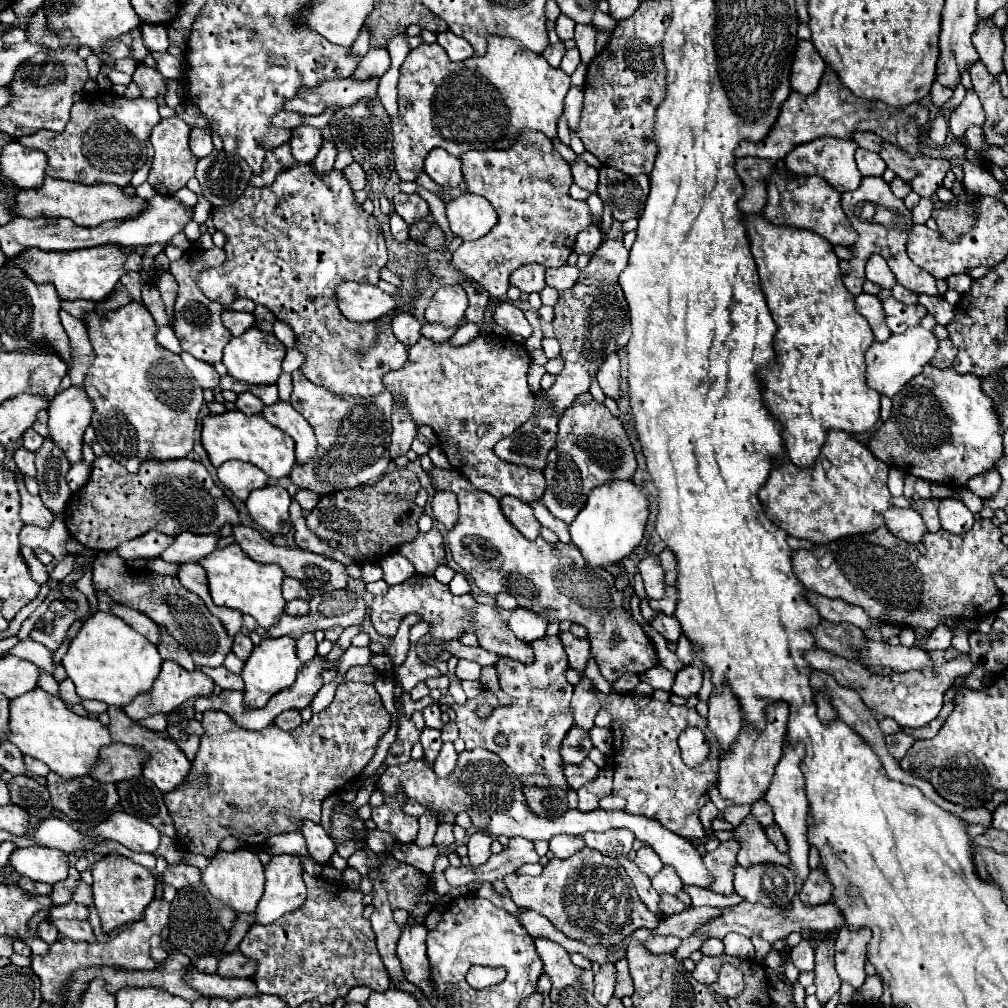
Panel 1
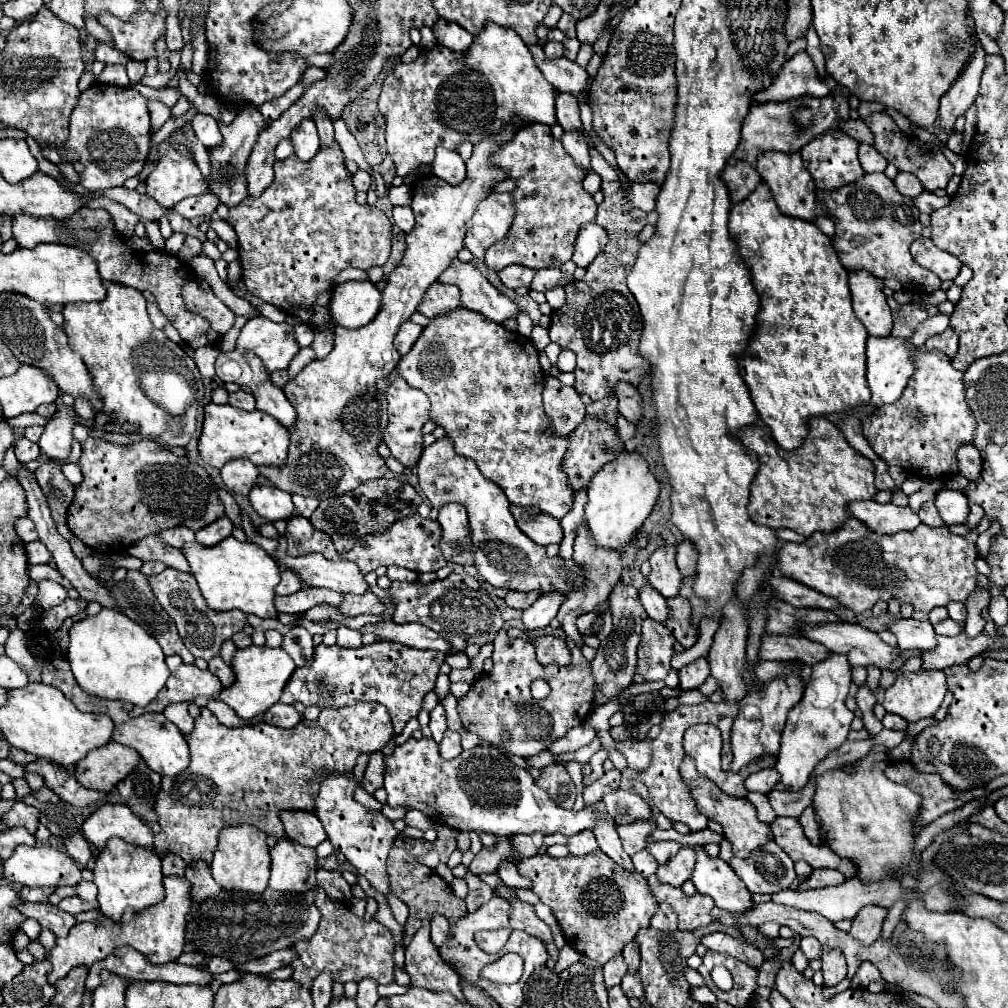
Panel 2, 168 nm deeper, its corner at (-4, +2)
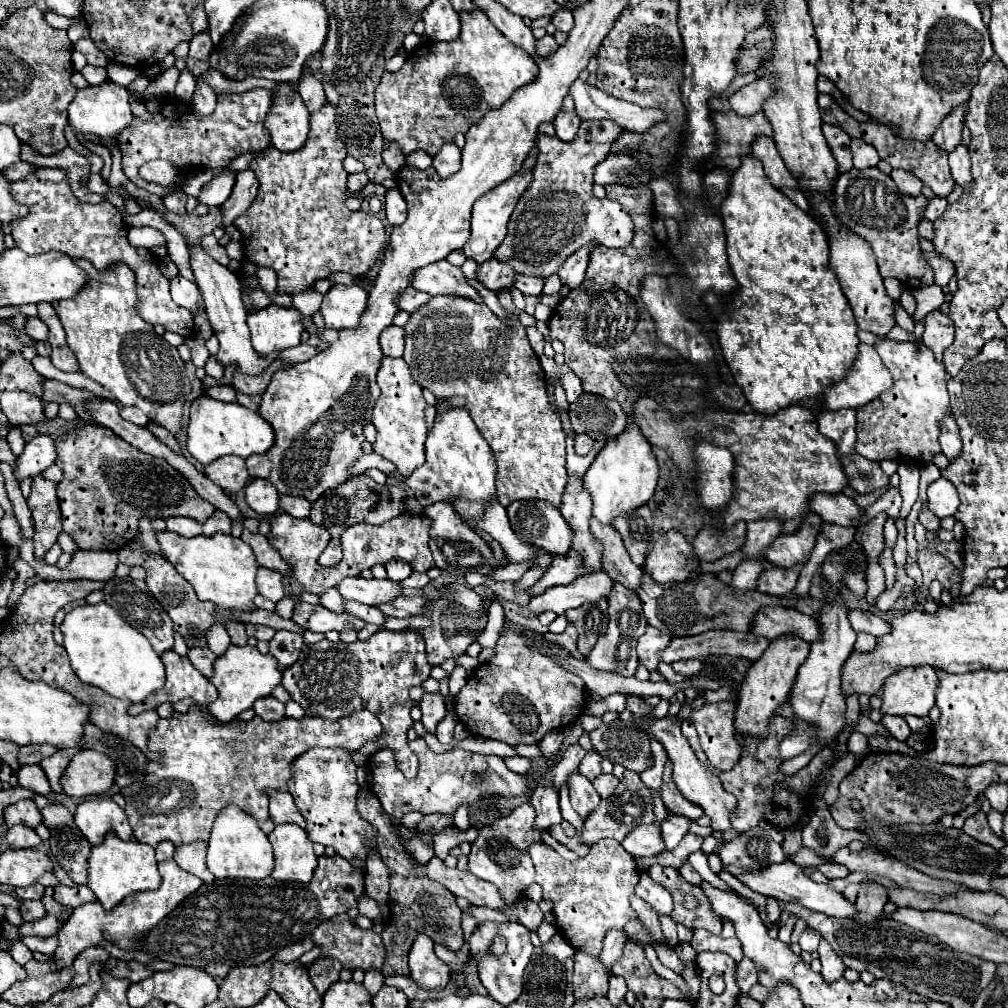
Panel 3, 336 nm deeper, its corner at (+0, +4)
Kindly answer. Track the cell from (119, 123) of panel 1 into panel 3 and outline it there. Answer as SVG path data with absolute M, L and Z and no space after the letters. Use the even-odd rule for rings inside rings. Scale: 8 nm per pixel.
M105 82L99 86L89 86L83 90L77 90L73 102L69 104L69 124L75 132L89 132L101 138L113 138L117 132L125 130L133 120L131 108L129 108L129 92L123 86L117 86L115 82Z

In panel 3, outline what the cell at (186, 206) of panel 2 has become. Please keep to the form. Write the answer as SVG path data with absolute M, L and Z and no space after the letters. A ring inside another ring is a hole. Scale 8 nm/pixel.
M223 170L221 174L217 174L209 184L203 186L199 202L207 204L209 208L221 206L229 198L229 194L233 190L235 176L237 176L237 172L233 172L233 170Z

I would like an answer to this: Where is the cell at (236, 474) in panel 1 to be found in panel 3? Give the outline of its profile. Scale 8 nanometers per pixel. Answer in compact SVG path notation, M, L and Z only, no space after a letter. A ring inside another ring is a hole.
M223 456L205 466L205 476L223 488L225 494L235 494L249 482L245 460L237 456Z

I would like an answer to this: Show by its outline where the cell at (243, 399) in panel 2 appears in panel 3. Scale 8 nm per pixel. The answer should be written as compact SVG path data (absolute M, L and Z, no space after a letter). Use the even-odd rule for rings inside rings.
M203 384L203 390L205 390L205 394L209 394L209 396L215 398L215 400L221 400L221 402L235 402L235 390L233 390L233 386L225 386L225 384L205 386L205 384Z

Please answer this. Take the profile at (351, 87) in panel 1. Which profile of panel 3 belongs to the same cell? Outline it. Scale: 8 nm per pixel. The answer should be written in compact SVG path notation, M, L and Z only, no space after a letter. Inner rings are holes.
M253 88L243 94L219 94L217 108L209 116L199 116L191 104L183 104L175 96L145 100L145 108L151 120L133 118L131 126L117 134L119 148L123 152L123 172L139 188L151 194L165 196L165 188L155 182L147 182L139 176L139 168L155 158L171 162L173 168L185 172L195 172L201 168L225 168L233 158L259 152L269 146L269 132L265 132L265 116L271 104L271 90Z

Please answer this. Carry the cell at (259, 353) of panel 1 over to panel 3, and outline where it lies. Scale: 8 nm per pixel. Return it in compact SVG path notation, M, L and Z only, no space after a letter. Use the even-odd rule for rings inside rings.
M267 306L255 314L247 316L251 330L251 344L259 354L269 354L273 350L285 350L299 344L303 332L303 316L297 308Z

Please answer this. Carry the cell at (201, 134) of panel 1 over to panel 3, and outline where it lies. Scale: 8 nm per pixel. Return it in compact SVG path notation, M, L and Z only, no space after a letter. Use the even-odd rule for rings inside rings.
M197 80L197 88L195 88L195 94L193 94L193 106L199 114L211 114L213 108L215 108L215 98L217 94L213 92L213 88L203 82L203 80Z

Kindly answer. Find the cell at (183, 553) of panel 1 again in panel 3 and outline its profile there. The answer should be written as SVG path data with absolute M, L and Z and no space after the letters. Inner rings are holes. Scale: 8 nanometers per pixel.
M215 510L213 516L203 524L203 534L205 536L213 536L217 532L231 534L231 518L221 510Z

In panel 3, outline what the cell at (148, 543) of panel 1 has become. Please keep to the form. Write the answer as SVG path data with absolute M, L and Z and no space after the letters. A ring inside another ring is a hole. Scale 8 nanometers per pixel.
M169 518L167 530L179 532L185 538L193 538L193 536L199 536L203 532L201 524L197 520L191 520L191 518Z

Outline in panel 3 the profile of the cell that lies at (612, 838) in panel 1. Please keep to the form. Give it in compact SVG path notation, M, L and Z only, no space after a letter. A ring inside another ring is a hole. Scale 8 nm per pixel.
M649 824L649 826L635 828L623 840L623 848L631 856L635 856L635 858L641 858L641 856L657 856L659 852L665 850L665 842L663 842L663 836L661 836L661 828L657 824Z

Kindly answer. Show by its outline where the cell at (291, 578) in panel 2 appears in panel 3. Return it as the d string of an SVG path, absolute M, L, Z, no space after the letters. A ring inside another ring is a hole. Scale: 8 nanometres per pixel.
M259 568L255 580L257 580L257 590L259 590L259 594L265 596L267 600L277 602L277 600L281 600L281 598L285 596L285 592L283 592L283 582L281 582L283 576L281 576L279 572L269 570L269 568Z

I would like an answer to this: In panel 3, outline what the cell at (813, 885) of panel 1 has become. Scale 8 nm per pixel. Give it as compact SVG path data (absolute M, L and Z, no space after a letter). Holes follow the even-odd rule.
M823 862L823 864L819 864L817 866L827 878L845 878L847 874L849 874L849 870L845 868L845 866L841 866L841 864L833 864L833 862Z

